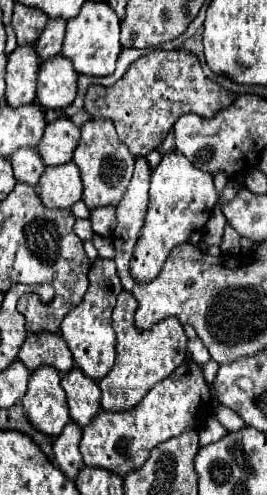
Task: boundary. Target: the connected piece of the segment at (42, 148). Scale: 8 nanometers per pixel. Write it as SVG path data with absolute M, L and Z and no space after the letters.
M58 118L48 124L38 144L38 154L48 166L60 166L72 162L72 152L80 140L80 128L70 118Z

